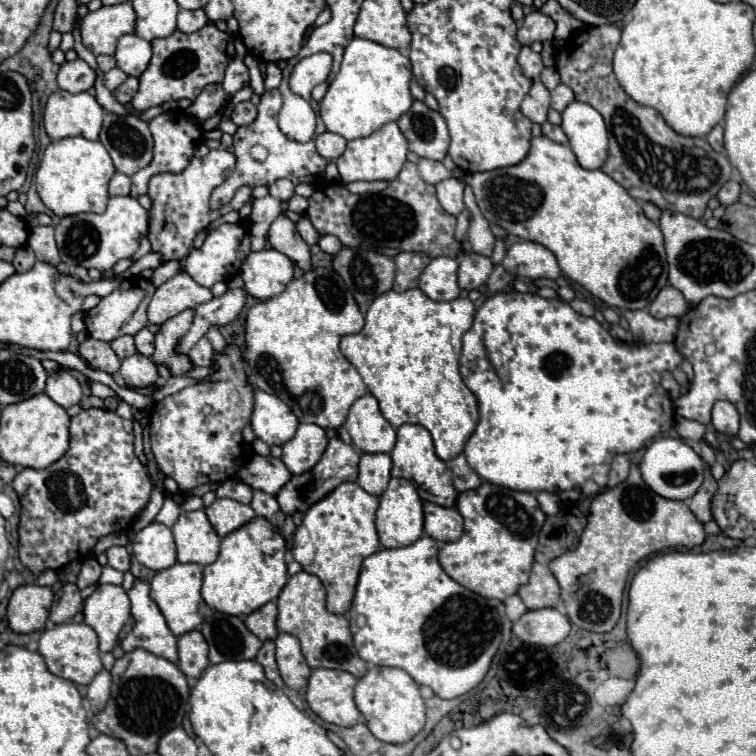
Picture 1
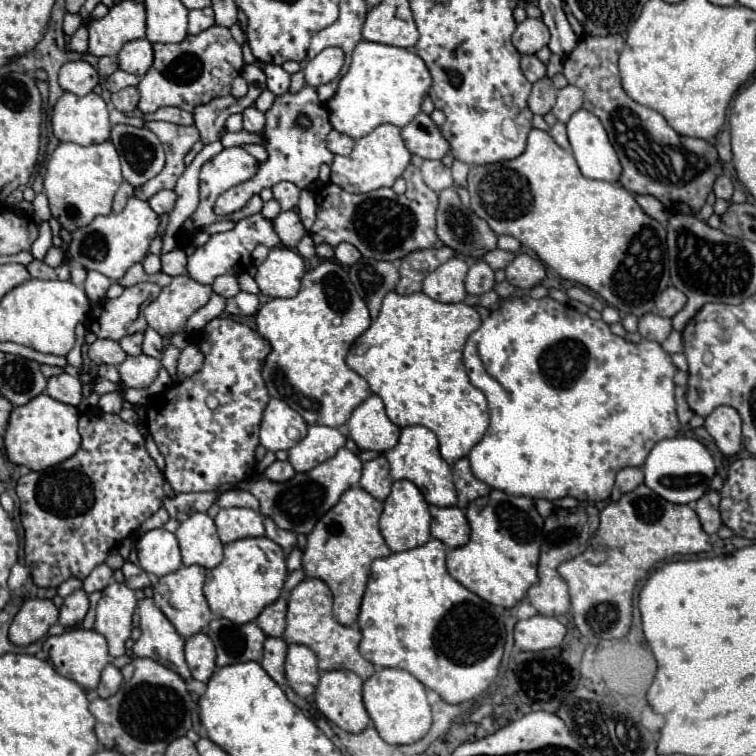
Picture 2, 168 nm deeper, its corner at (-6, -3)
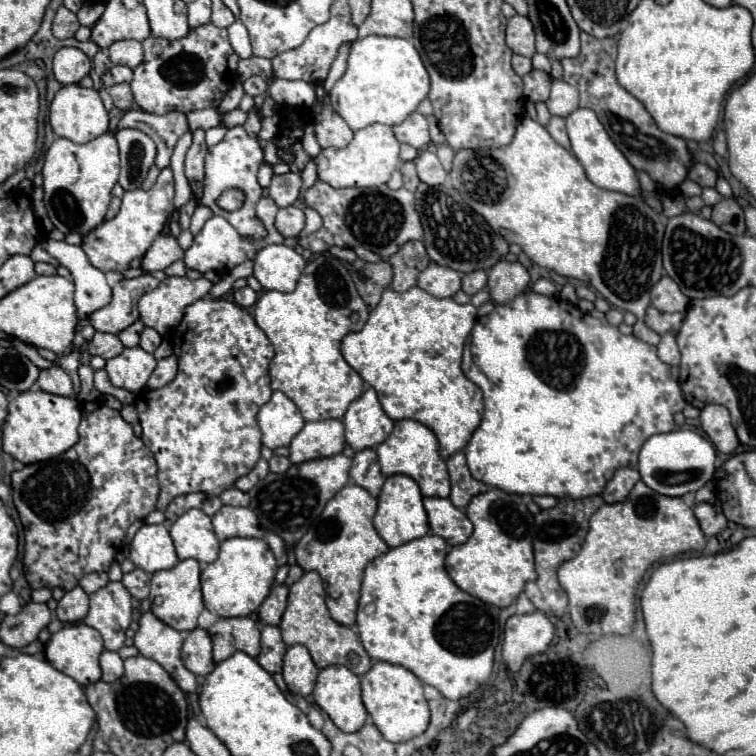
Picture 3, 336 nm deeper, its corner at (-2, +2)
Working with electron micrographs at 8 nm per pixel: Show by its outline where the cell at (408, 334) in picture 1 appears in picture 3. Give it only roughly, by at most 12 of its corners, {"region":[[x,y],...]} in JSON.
{"region":[[390,283],[344,360],[392,420],[462,450],[482,392],[460,370],[478,310]]}

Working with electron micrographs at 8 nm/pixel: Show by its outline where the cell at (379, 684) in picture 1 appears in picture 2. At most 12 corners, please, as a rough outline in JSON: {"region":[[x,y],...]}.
{"region":[[402,669],[366,679],[368,727],[404,747],[428,733],[424,685]]}

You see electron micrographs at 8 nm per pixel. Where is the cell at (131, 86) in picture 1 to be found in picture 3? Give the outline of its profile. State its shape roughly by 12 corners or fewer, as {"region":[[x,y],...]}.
{"region":[[130,84],[108,88],[114,106],[128,110],[134,102]]}

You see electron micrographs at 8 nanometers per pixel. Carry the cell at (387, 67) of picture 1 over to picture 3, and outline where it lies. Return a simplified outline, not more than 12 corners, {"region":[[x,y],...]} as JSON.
{"region":[[406,38],[350,46],[330,104],[356,132],[400,124],[430,78]]}

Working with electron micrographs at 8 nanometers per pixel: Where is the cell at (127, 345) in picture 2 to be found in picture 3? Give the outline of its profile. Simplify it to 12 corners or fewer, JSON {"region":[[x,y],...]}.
{"region":[[138,320],[118,334],[126,348],[140,342],[144,324]]}

